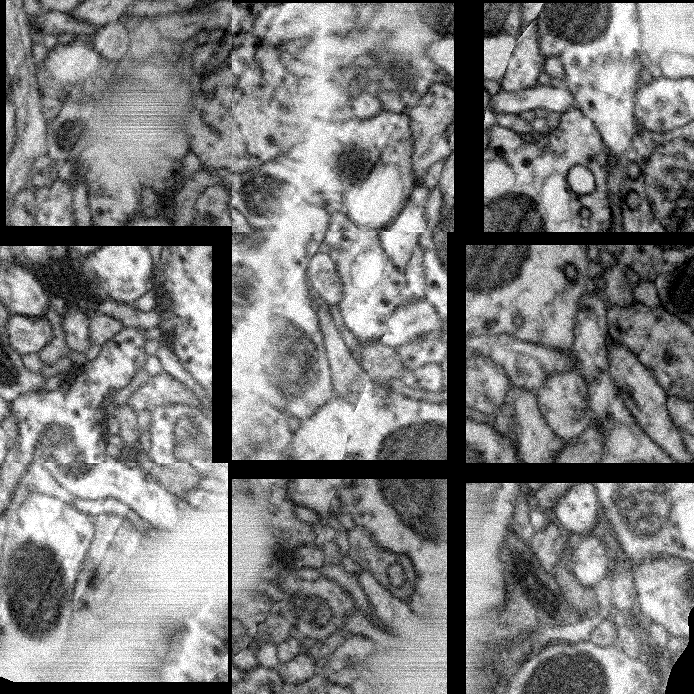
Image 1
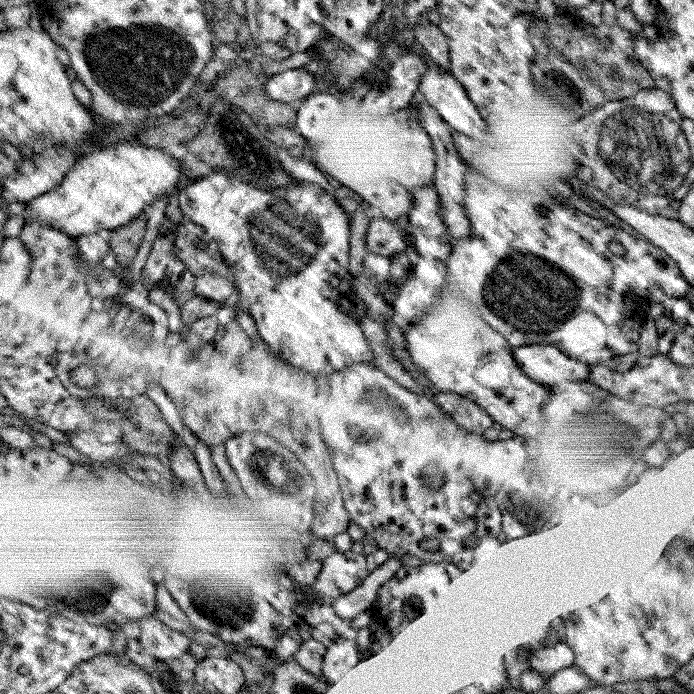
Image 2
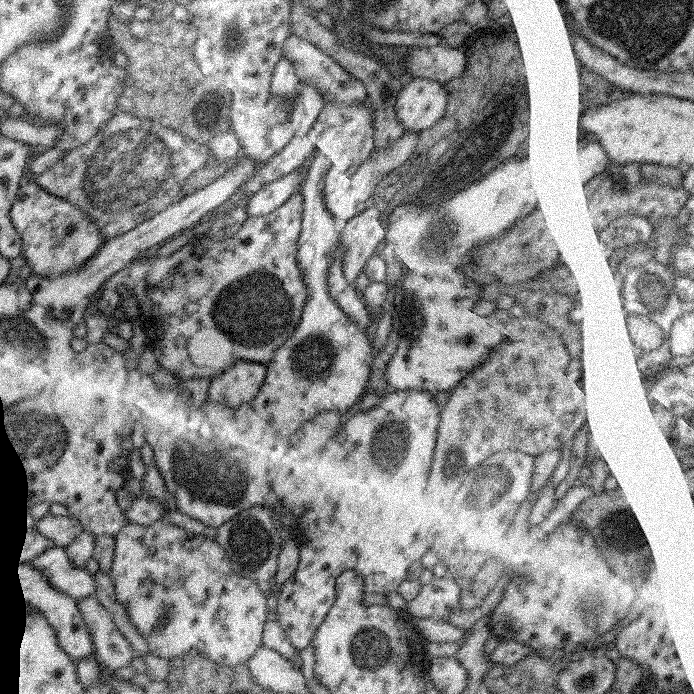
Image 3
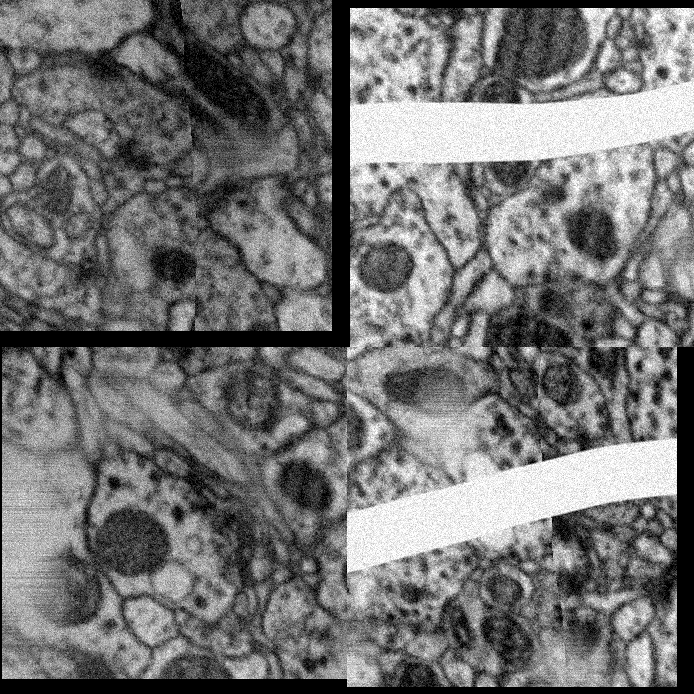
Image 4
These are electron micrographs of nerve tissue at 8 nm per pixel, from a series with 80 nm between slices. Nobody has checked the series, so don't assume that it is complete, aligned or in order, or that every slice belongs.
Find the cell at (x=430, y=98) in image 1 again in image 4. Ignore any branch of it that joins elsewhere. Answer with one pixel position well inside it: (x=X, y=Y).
(x=211, y=637)

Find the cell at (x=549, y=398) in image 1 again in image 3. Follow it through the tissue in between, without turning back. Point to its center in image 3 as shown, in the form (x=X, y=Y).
(x=342, y=139)

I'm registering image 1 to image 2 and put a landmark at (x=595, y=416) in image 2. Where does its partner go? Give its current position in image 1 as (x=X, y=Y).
(x=377, y=174)

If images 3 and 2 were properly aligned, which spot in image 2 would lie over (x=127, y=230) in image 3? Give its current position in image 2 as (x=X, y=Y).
(x=645, y=208)

